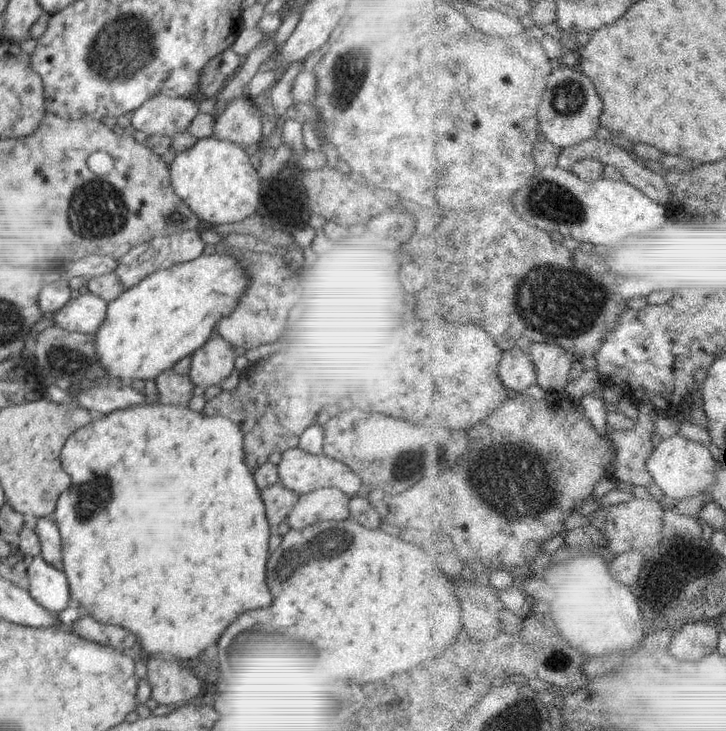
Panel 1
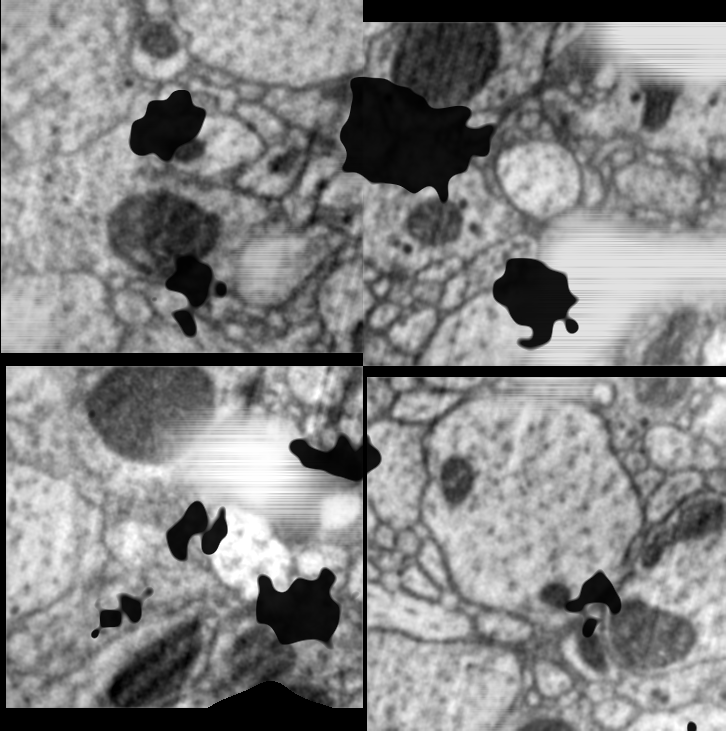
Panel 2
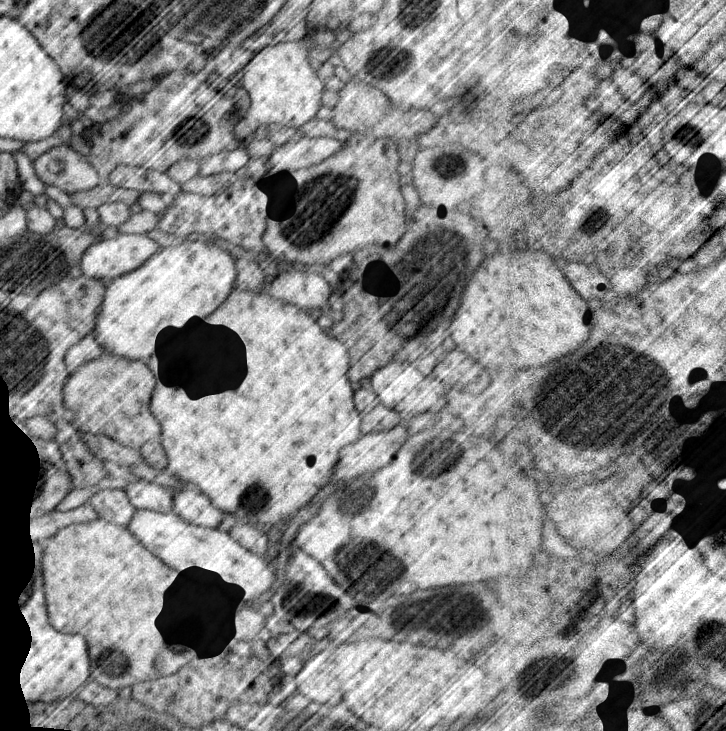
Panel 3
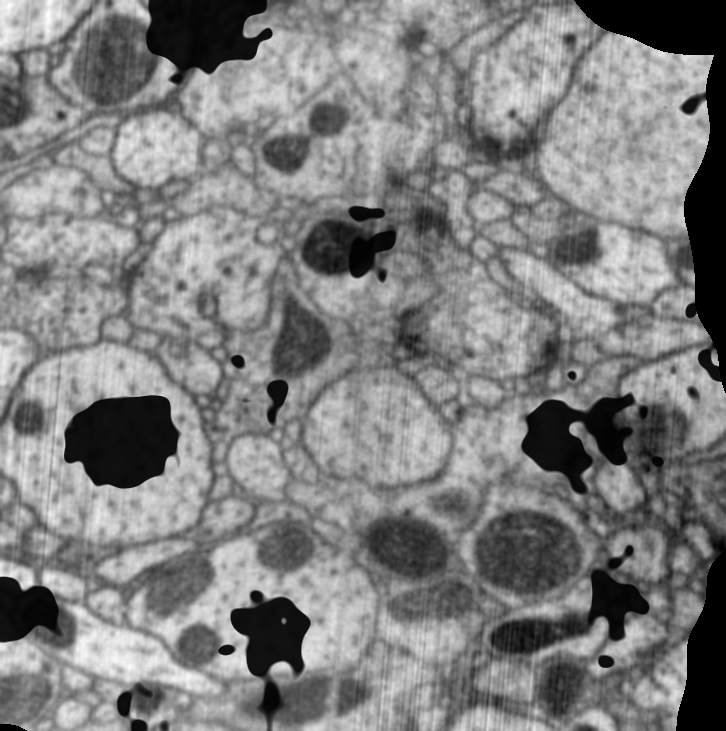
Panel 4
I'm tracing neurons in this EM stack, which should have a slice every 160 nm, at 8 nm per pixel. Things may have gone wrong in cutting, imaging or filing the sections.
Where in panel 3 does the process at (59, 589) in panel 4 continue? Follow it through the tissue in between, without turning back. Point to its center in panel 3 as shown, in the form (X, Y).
(189, 504)

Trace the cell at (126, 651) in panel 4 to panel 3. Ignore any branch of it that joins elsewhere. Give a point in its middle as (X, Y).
(209, 557)

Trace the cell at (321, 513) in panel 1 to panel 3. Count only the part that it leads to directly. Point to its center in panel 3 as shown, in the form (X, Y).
(369, 453)

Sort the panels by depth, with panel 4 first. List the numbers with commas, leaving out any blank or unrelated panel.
4, 3, 2, 1

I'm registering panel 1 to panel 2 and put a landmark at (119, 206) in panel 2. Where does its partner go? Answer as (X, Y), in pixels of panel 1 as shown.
(511, 261)

